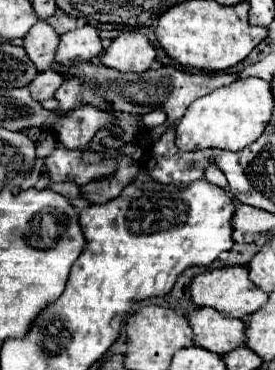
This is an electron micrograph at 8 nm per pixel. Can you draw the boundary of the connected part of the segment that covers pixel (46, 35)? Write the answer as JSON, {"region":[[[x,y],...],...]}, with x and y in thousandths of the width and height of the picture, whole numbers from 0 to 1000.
{"region":[[[135,59],[127,76],[113,76],[84,108],[84,130],[98,135],[98,151],[127,168],[142,195],[193,178],[200,130],[215,124],[215,92],[171,59]]]}

